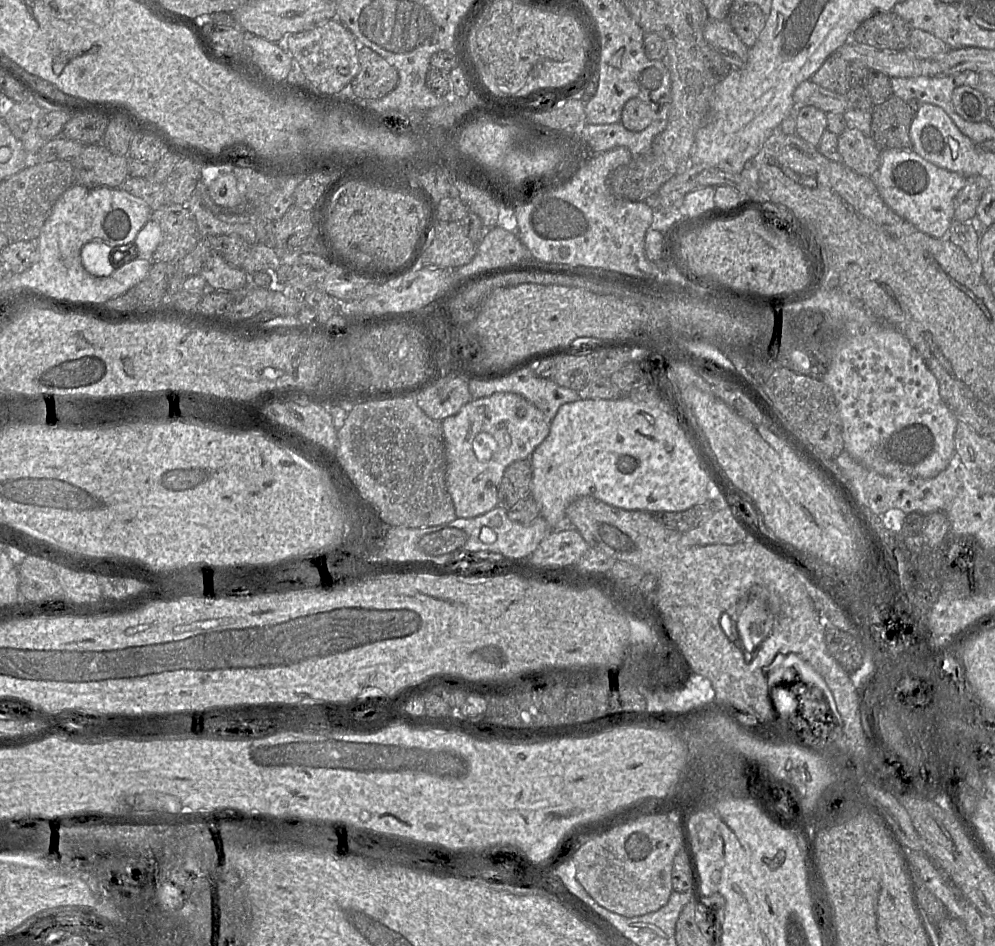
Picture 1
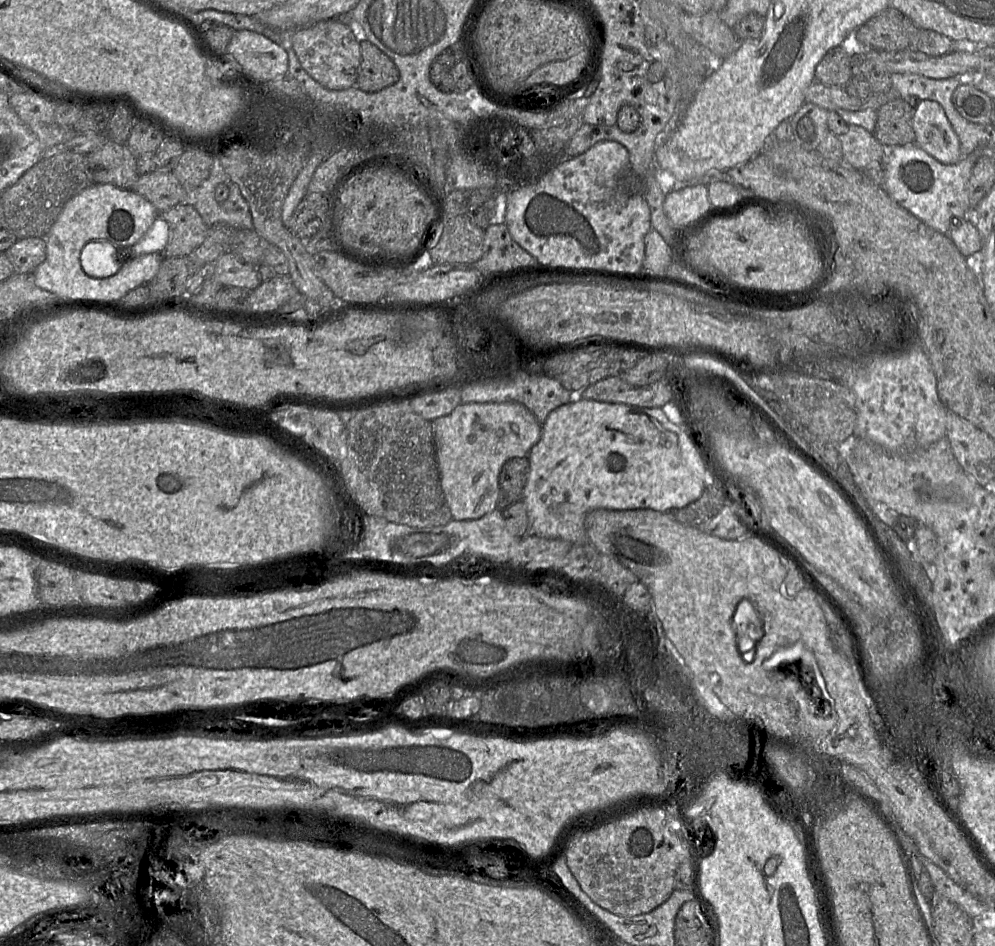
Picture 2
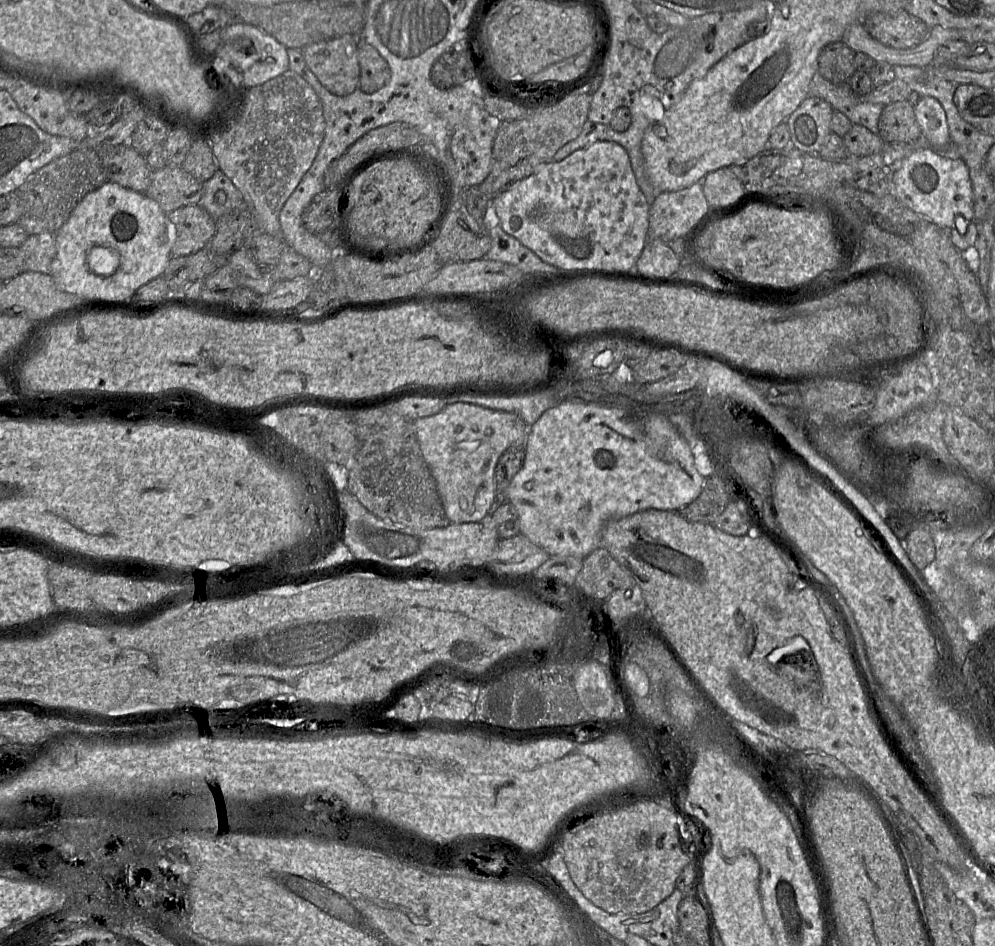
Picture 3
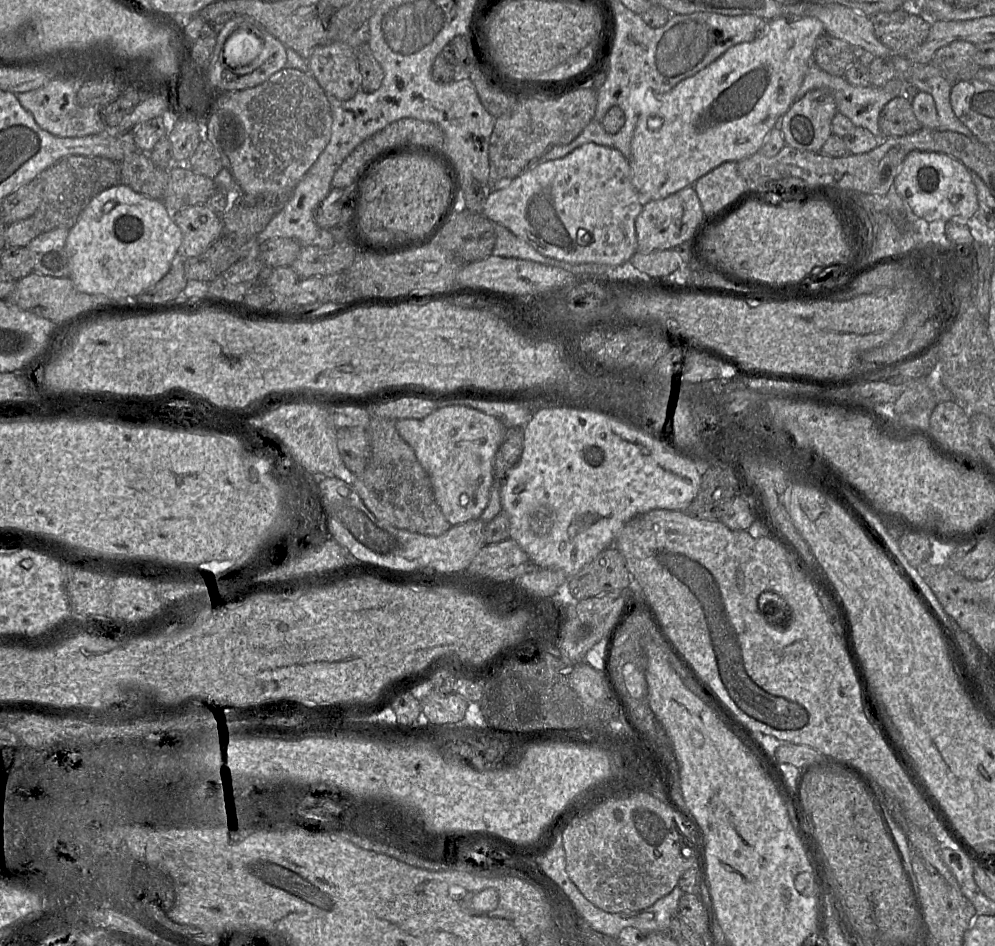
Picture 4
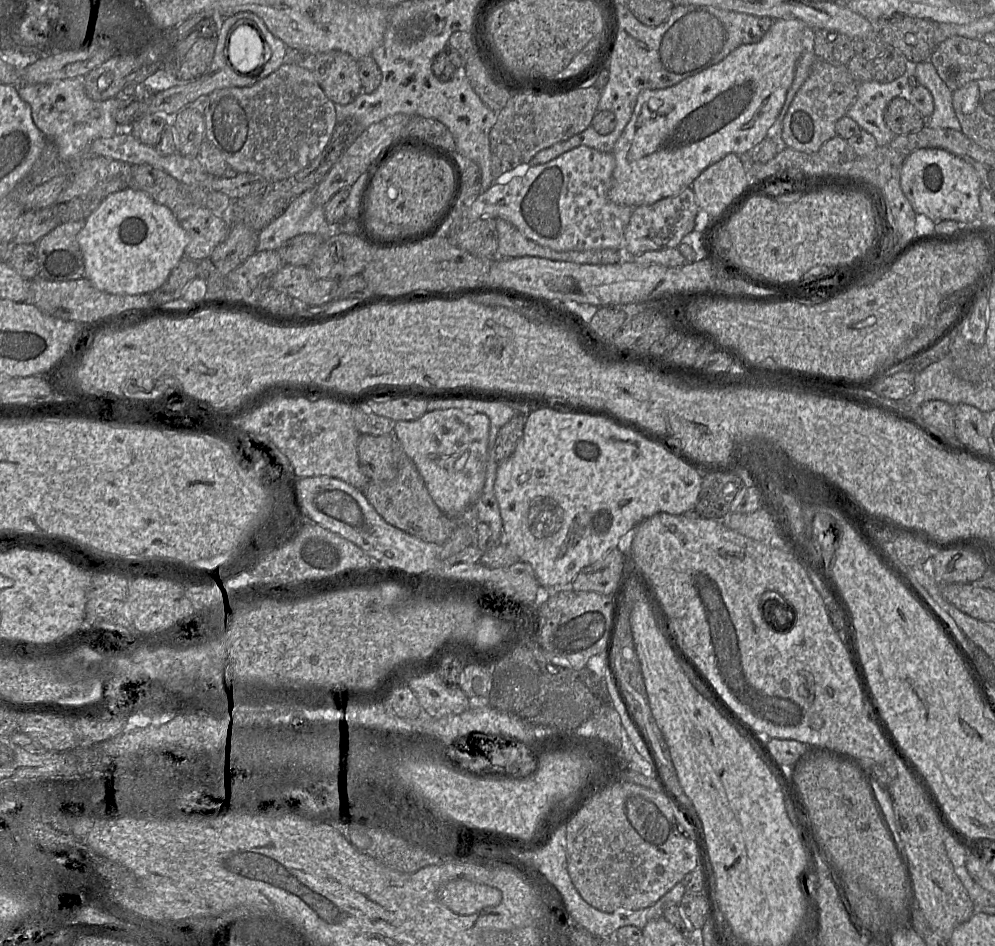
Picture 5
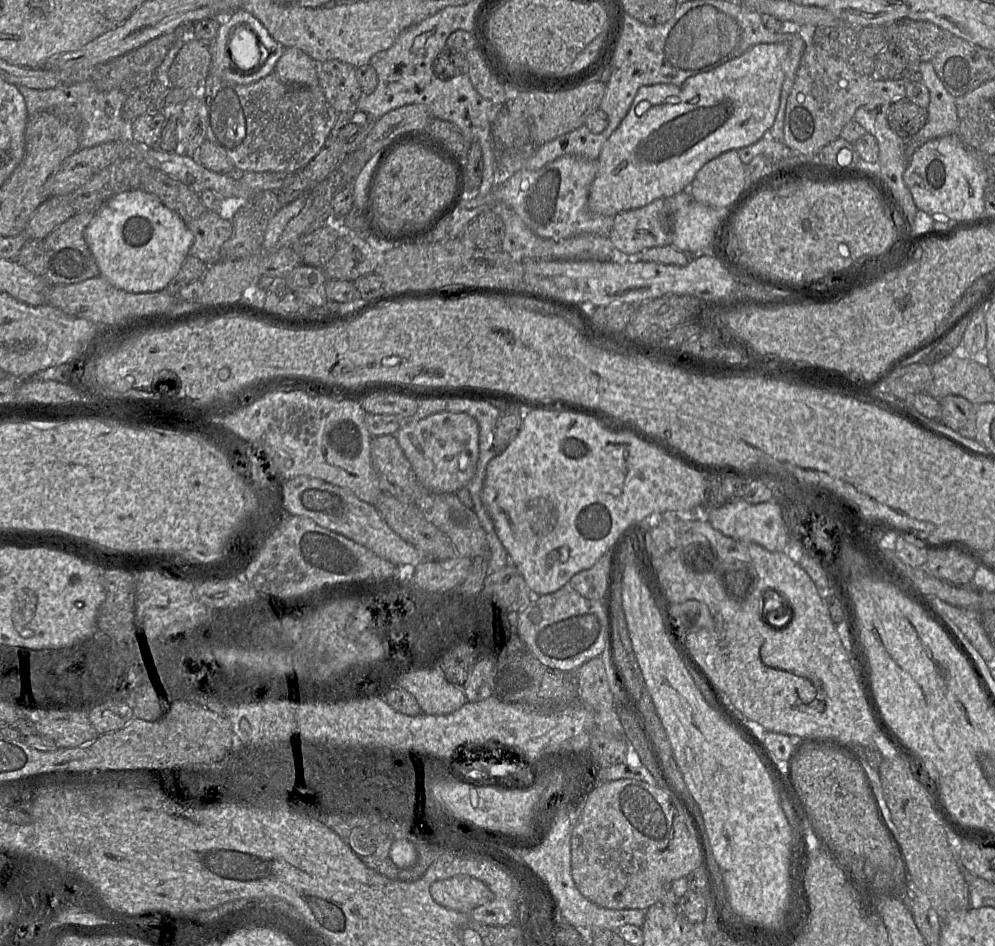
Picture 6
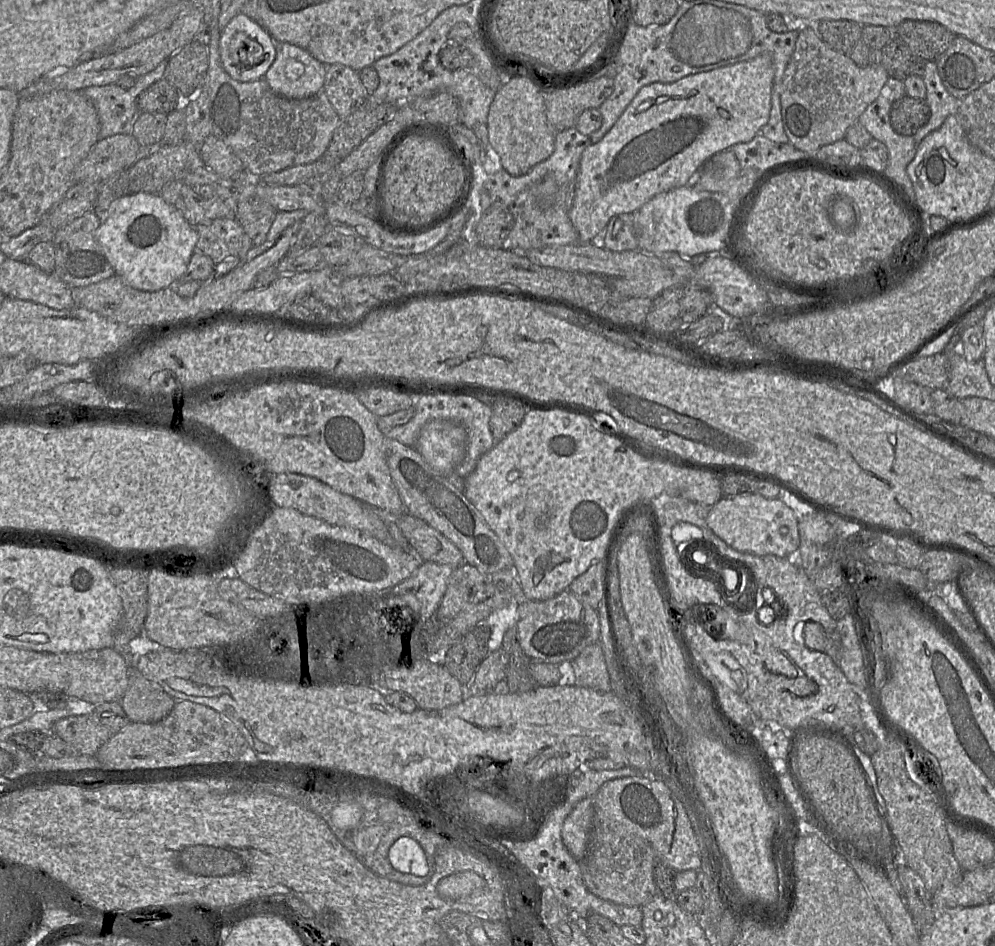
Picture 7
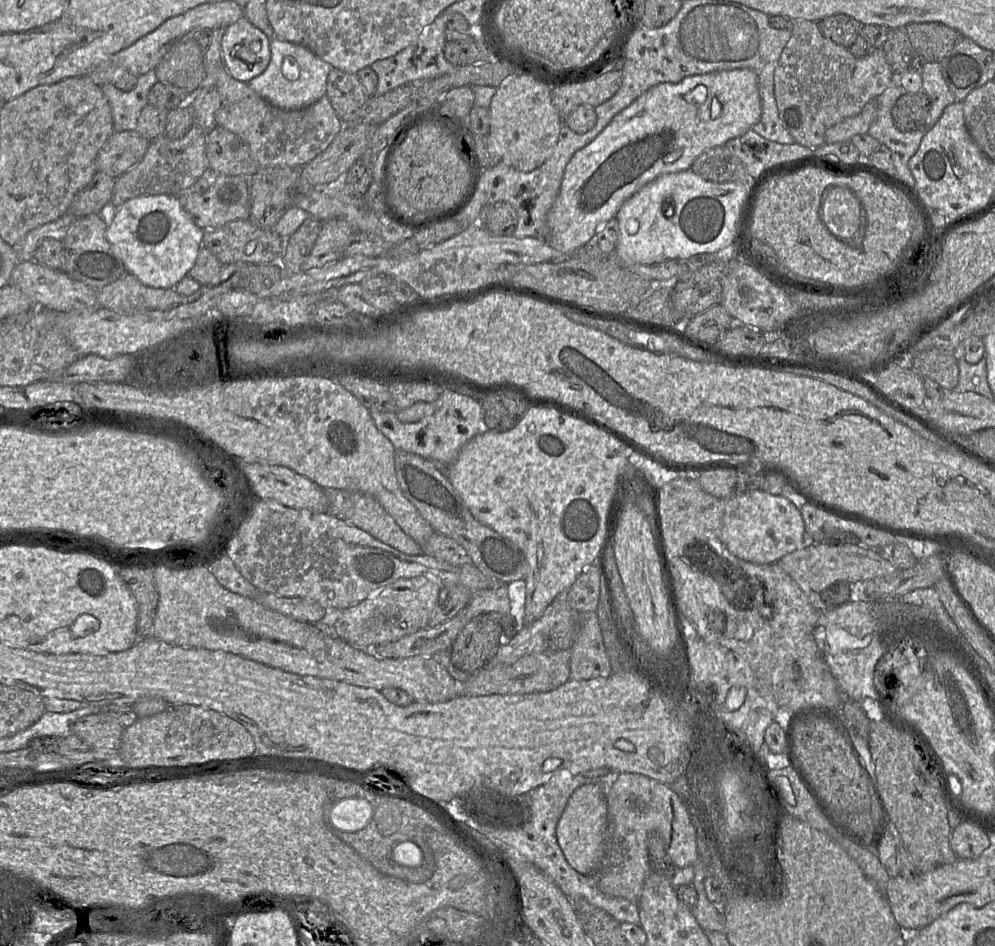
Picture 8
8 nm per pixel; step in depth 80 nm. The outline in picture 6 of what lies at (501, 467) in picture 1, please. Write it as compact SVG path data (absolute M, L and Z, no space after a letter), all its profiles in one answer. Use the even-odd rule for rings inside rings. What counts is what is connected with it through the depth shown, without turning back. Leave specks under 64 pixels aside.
M438 412L418 421L404 421L394 434L419 482L436 494L455 494L473 478L479 458L479 426L466 413Z

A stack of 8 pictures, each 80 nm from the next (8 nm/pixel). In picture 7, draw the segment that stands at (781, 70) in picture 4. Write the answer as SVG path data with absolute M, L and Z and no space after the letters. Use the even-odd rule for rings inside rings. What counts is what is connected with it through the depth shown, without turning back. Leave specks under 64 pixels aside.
M762 53L753 59L719 67L706 72L692 74L673 83L655 82L642 87L603 139L598 143L587 147L581 156L576 177L573 203L568 212L569 219L578 234L578 242L598 242L605 227L614 216L623 213L635 213L646 202L658 194L692 184L702 164L711 156L725 149L730 149L737 143L751 141L760 133L761 128L767 124L769 120L774 74L775 70L771 55L769 53Z

